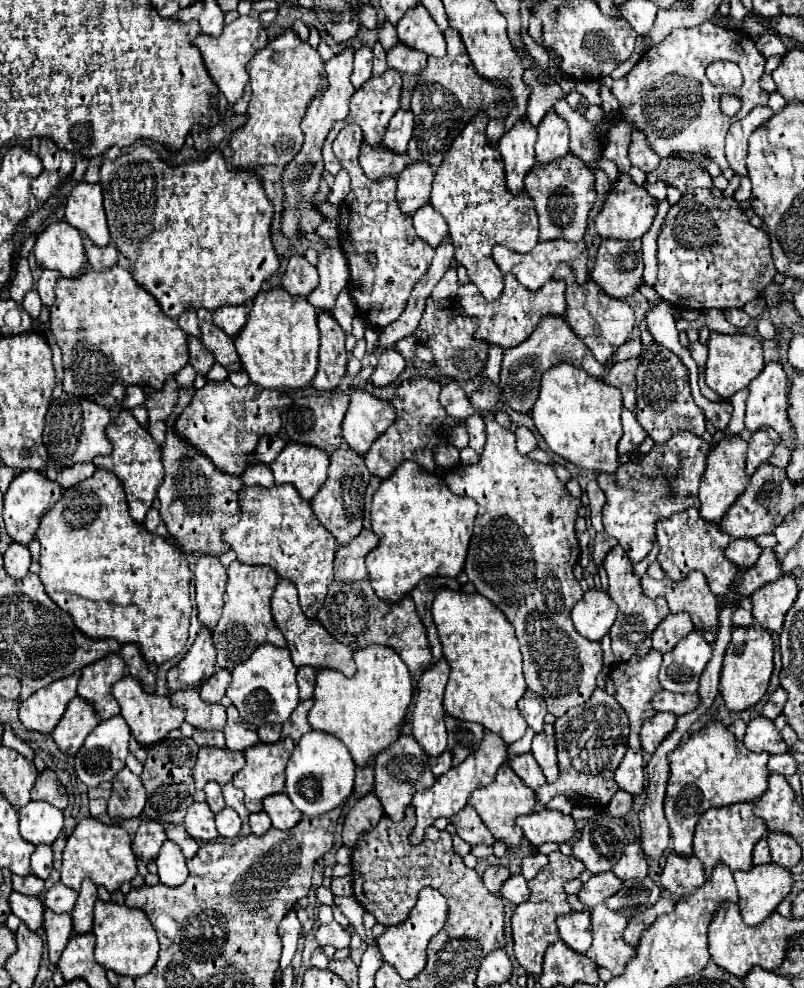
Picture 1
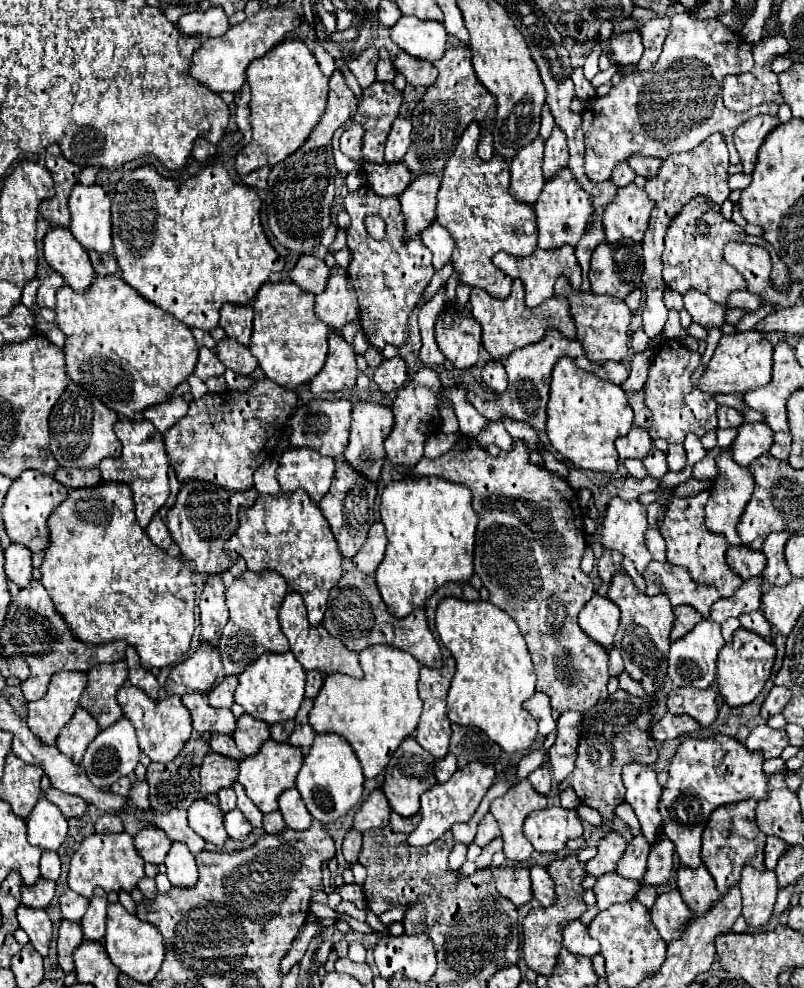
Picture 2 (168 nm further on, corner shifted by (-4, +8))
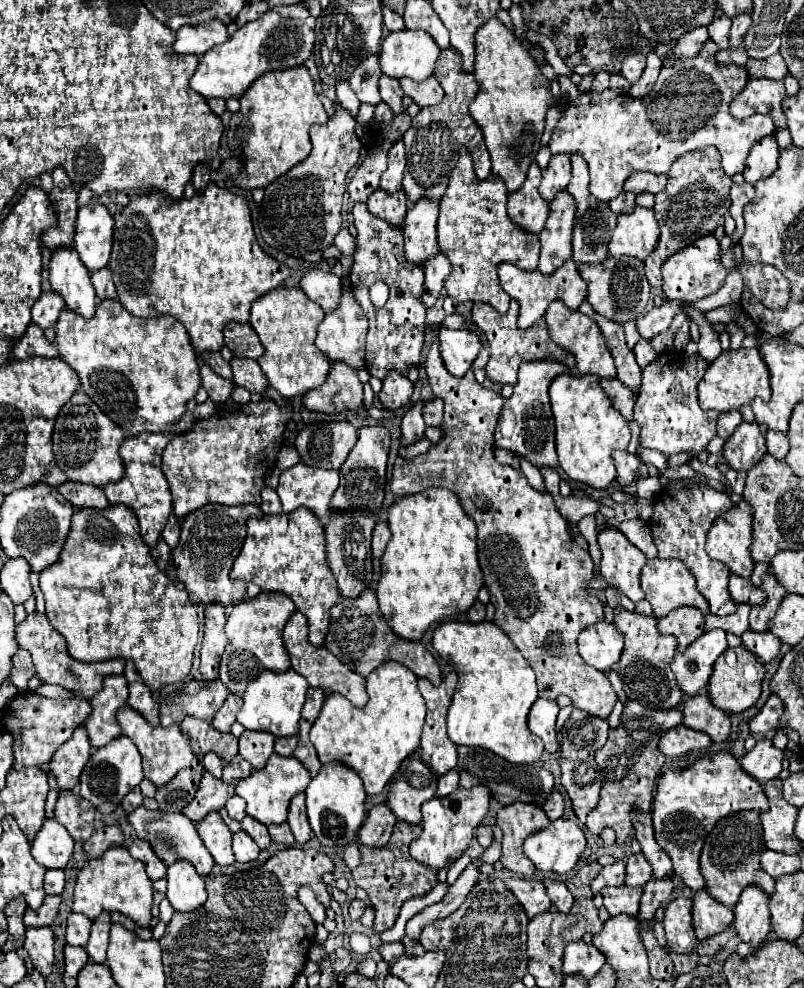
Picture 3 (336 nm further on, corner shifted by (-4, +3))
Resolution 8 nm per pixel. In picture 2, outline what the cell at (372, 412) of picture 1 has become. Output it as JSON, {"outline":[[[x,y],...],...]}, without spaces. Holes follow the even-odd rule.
{"outline":[[[358,403],[352,411],[352,429],[350,429],[350,443],[344,451],[344,459],[346,463],[362,473],[366,479],[370,479],[372,483],[378,483],[380,479],[380,471],[386,459],[384,453],[384,439],[388,437],[388,433],[392,431],[392,409],[378,405],[378,403]]]}

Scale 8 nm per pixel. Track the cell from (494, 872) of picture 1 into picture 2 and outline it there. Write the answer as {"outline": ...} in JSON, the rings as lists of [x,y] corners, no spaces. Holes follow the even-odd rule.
{"outline":[[[492,867],[496,889],[502,897],[508,897],[514,905],[522,907],[532,901],[530,873],[526,867]]]}

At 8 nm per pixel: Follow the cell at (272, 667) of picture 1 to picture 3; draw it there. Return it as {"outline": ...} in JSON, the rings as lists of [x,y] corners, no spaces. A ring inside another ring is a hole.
{"outline":[[[292,668],[286,672],[264,670],[258,678],[254,678],[248,684],[244,692],[244,704],[238,712],[238,722],[246,730],[264,730],[272,732],[274,736],[292,736],[298,732],[298,720],[306,700],[306,690],[308,690],[306,678],[298,676],[298,672]]]}

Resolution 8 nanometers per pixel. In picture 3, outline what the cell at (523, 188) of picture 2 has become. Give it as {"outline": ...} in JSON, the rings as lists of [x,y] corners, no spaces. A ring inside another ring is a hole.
{"outline":[[[536,162],[530,164],[524,184],[508,196],[508,216],[528,232],[538,234],[548,218],[548,204],[538,192],[540,168]]]}

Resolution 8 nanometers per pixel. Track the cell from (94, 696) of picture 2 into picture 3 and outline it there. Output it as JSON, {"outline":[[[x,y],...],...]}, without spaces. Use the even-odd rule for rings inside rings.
{"outline":[[[124,674],[104,678],[102,690],[96,692],[94,698],[90,700],[92,712],[84,722],[94,748],[106,746],[110,740],[120,736],[116,710],[124,706],[126,700],[128,700],[128,682]]]}

